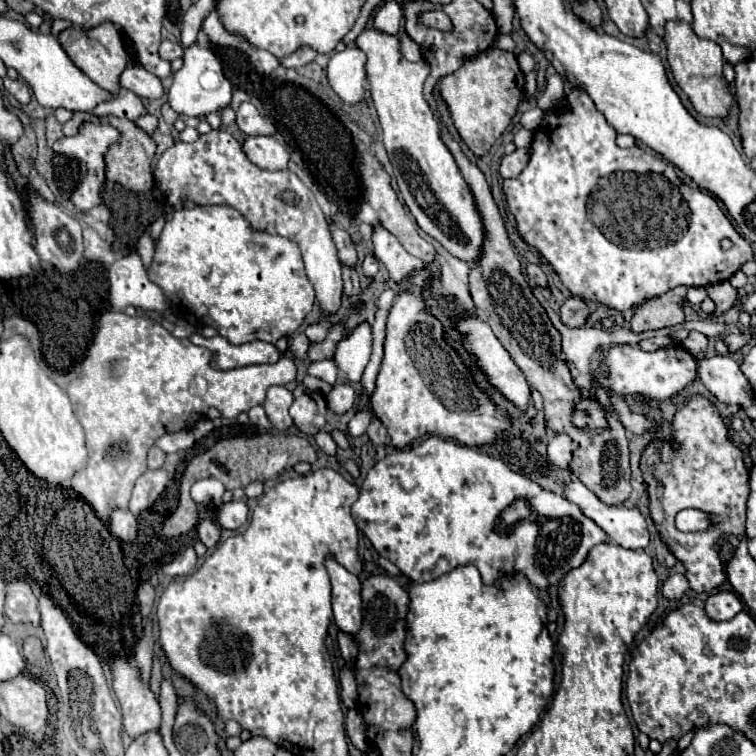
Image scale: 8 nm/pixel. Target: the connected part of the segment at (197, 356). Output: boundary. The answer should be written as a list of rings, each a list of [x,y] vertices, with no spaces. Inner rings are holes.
[[[105,311],[101,315],[99,329],[81,365],[81,377],[87,379],[87,385],[69,389],[75,415],[85,429],[89,449],[87,465],[71,477],[71,487],[93,507],[99,519],[109,521],[115,509],[127,511],[133,485],[147,471],[147,451],[161,435],[193,429],[195,423],[207,415],[209,407],[217,407],[223,417],[233,419],[239,413],[261,405],[267,387],[287,385],[295,379],[293,359],[285,359],[285,355],[273,365],[247,365],[231,371],[213,369],[209,359],[209,349],[197,347],[189,339],[175,339],[167,329],[151,323],[147,317],[129,317],[115,311]]]

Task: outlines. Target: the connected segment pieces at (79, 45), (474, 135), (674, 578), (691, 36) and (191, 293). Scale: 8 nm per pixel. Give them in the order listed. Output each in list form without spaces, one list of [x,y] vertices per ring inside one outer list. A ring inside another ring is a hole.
[[[105,21],[89,31],[83,29],[65,29],[59,33],[59,43],[63,45],[65,53],[71,57],[71,61],[99,87],[117,93],[119,91],[119,73],[127,67],[127,53],[121,43],[121,35],[115,29],[111,21]]]
[[[487,49],[483,53],[479,53],[477,57],[469,59],[461,69],[457,69],[451,75],[445,75],[441,79],[441,95],[445,99],[445,103],[449,105],[451,117],[455,121],[455,127],[459,131],[459,135],[463,137],[463,141],[469,145],[469,149],[479,157],[485,155],[491,145],[501,137],[501,133],[511,125],[513,115],[519,109],[521,97],[525,91],[525,75],[515,59],[513,53],[509,51],[501,51],[501,49]]]
[[[669,575],[669,579],[663,583],[663,595],[667,599],[679,599],[689,589],[689,581],[685,575]]]
[[[667,23],[665,29],[665,43],[667,43],[667,61],[673,71],[673,77],[677,85],[687,93],[689,101],[693,103],[695,111],[703,117],[719,117],[727,119],[731,105],[733,105],[733,95],[729,91],[729,85],[723,77],[723,55],[721,47],[715,41],[699,39],[689,23]]]
[[[227,205],[177,209],[175,217],[163,227],[159,249],[155,249],[147,273],[169,297],[179,317],[191,325],[215,327],[233,345],[251,341],[275,343],[281,337],[293,335],[315,303],[315,289],[305,275],[297,245],[267,231],[255,231],[237,209]]]

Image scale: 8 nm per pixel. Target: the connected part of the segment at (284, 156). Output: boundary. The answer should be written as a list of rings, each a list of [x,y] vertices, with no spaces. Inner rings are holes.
[[[269,135],[245,137],[243,153],[251,159],[251,163],[255,163],[261,169],[269,169],[269,171],[287,169],[287,161],[289,161],[287,149]]]

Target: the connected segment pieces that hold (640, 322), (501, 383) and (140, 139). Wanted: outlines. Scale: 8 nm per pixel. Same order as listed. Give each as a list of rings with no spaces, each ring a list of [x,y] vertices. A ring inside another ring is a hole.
[[[675,287],[657,299],[645,301],[635,311],[635,315],[631,319],[631,331],[643,333],[649,329],[663,329],[663,327],[671,327],[671,325],[681,325],[683,323],[681,299],[685,297],[685,291],[687,291],[687,287]]]
[[[465,317],[459,321],[457,329],[461,331],[461,341],[465,343],[467,351],[471,351],[477,357],[477,365],[487,373],[489,381],[509,399],[513,401],[519,409],[525,411],[529,397],[531,397],[531,389],[523,377],[523,373],[517,369],[517,365],[513,363],[513,359],[509,357],[509,353],[505,351],[505,347],[499,343],[499,339],[493,335],[491,327],[487,325],[487,321],[479,319],[479,317]]]
[[[103,117],[99,119],[103,125],[113,125],[119,131],[119,143],[111,145],[109,151],[105,153],[105,165],[107,165],[107,179],[121,183],[123,187],[141,193],[141,191],[149,191],[153,187],[153,175],[151,175],[151,163],[155,157],[155,143],[151,141],[151,137],[141,131],[135,123],[131,121],[123,121],[117,117]]]

